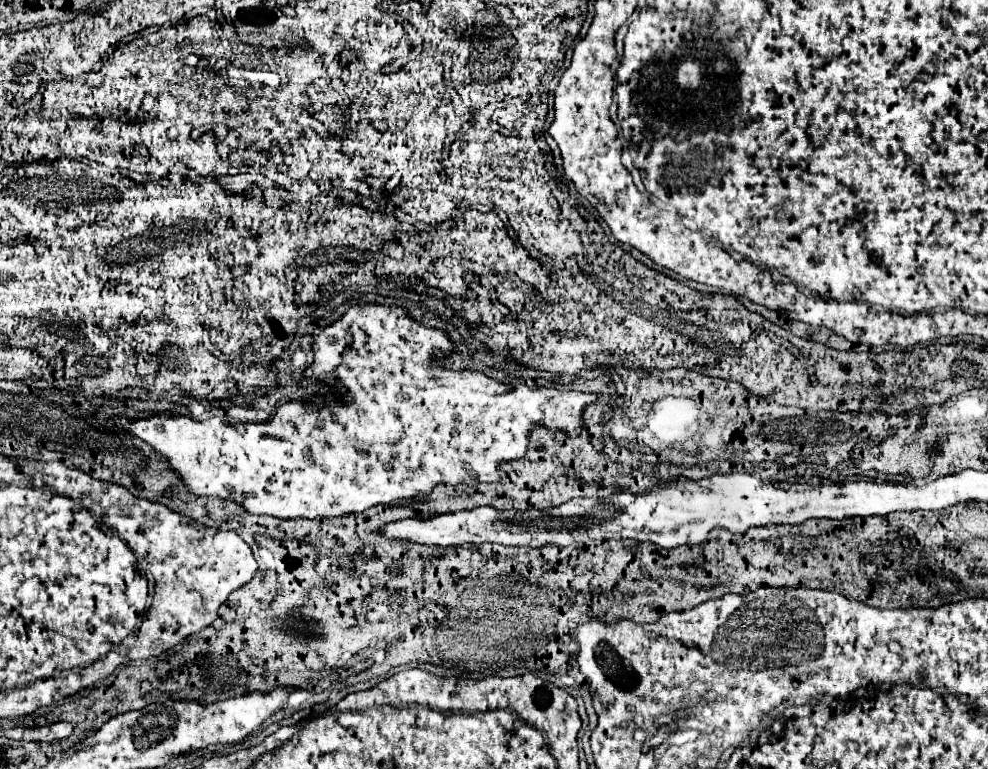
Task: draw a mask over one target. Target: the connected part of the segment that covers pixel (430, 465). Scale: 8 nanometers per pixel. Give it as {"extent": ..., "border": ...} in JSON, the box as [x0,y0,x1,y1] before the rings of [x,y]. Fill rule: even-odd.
{"extent":[114,305,596,519],"border":[[[352,305],[332,325],[325,329],[316,327],[312,337],[312,349],[316,355],[312,367],[308,367],[304,375],[345,388],[346,395],[338,399],[334,415],[284,415],[284,409],[278,409],[268,423],[232,425],[222,417],[194,421],[188,415],[152,415],[136,421],[114,417],[114,423],[130,435],[150,443],[158,455],[166,457],[170,469],[180,477],[186,489],[198,497],[212,495],[230,499],[256,515],[264,513],[280,519],[316,519],[362,513],[380,503],[388,505],[398,499],[428,495],[440,483],[464,483],[470,487],[476,483],[496,483],[500,481],[500,463],[524,457],[530,429],[534,425],[544,425],[550,431],[562,431],[568,437],[578,437],[584,431],[582,407],[596,401],[594,393],[528,387],[524,383],[506,385],[480,371],[454,371],[434,366],[442,359],[453,362],[452,355],[456,353],[454,341],[446,331],[422,325],[400,305]],[[347,335],[353,337],[349,352],[344,351]]]}

